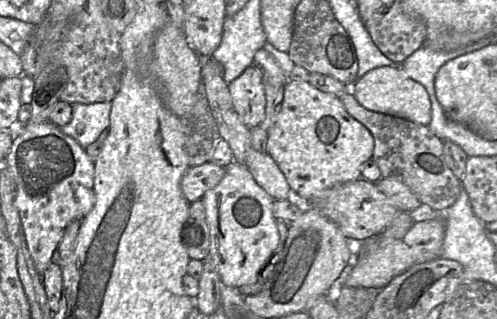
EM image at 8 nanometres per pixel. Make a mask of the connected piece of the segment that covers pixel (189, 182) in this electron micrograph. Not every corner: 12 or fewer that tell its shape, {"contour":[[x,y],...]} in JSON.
{"contour":[[206,162],[188,168],[180,181],[185,199],[200,200],[225,175]]}

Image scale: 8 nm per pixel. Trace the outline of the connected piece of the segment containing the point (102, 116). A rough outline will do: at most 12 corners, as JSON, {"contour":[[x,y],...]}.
{"contour":[[111,102],[73,103],[60,130],[85,149],[109,127]]}

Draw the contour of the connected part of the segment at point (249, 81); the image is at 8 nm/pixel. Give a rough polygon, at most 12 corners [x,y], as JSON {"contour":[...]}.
{"contour":[[260,68],[228,84],[233,107],[248,128],[265,118]]}

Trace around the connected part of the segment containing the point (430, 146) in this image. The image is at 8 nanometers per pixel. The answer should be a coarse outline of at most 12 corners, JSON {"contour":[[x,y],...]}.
{"contour":[[340,97],[374,139],[382,178],[444,213],[460,195],[443,141]]}

